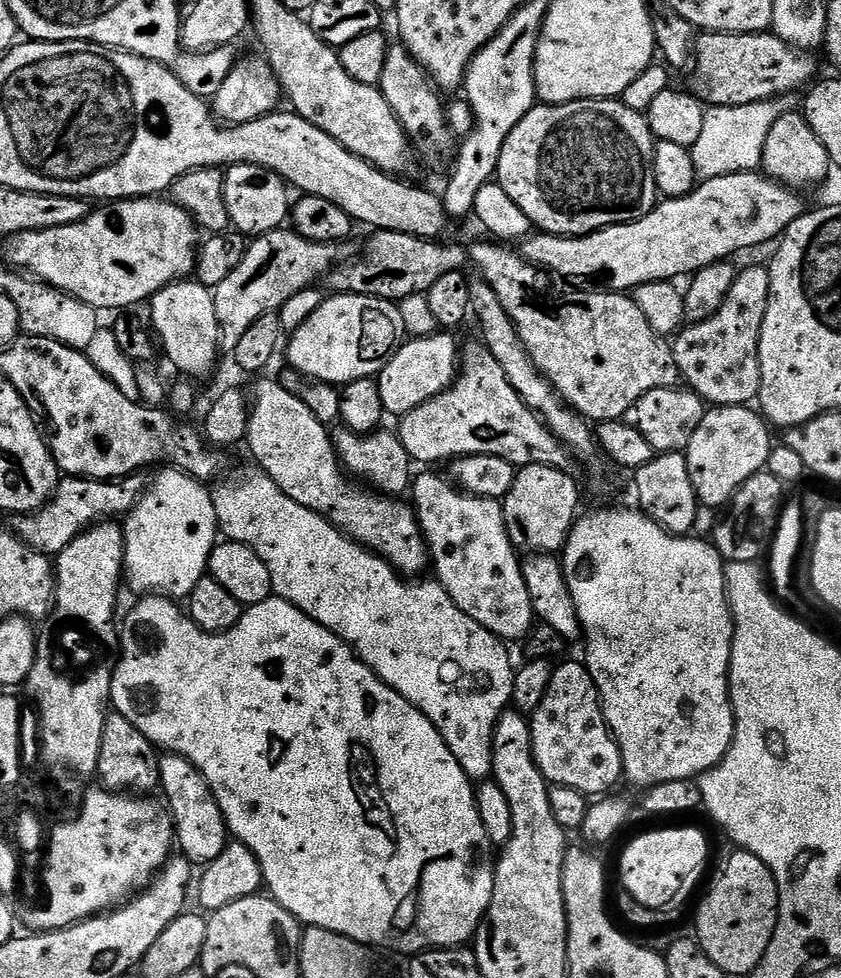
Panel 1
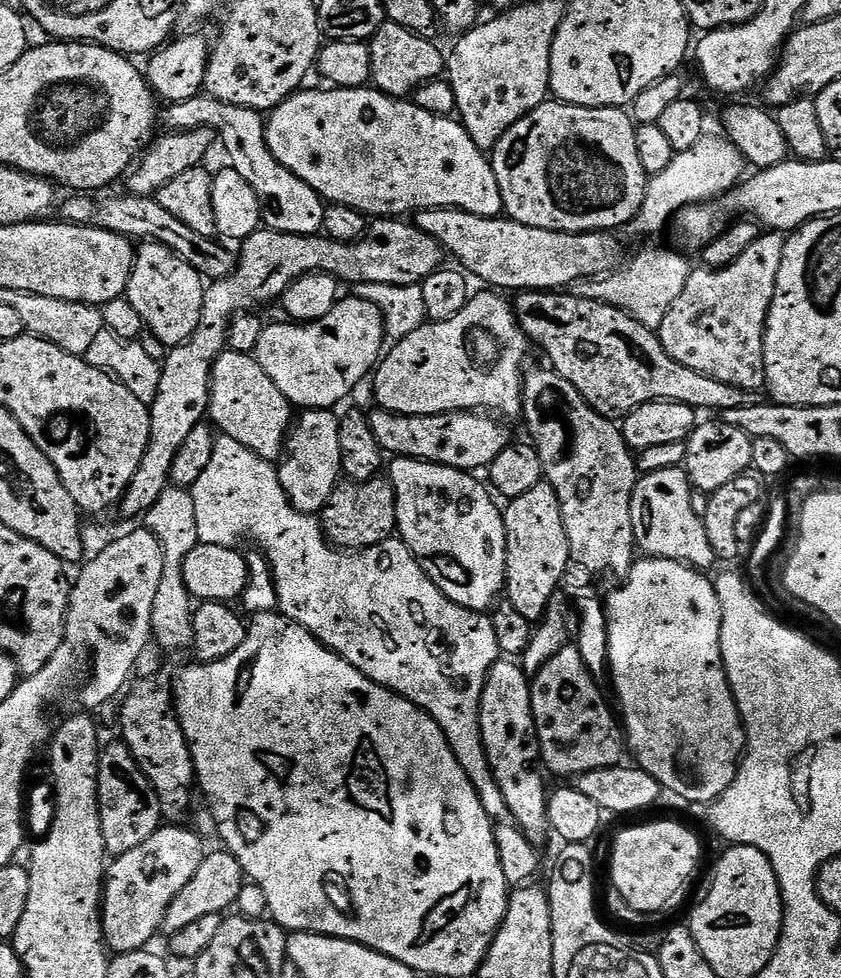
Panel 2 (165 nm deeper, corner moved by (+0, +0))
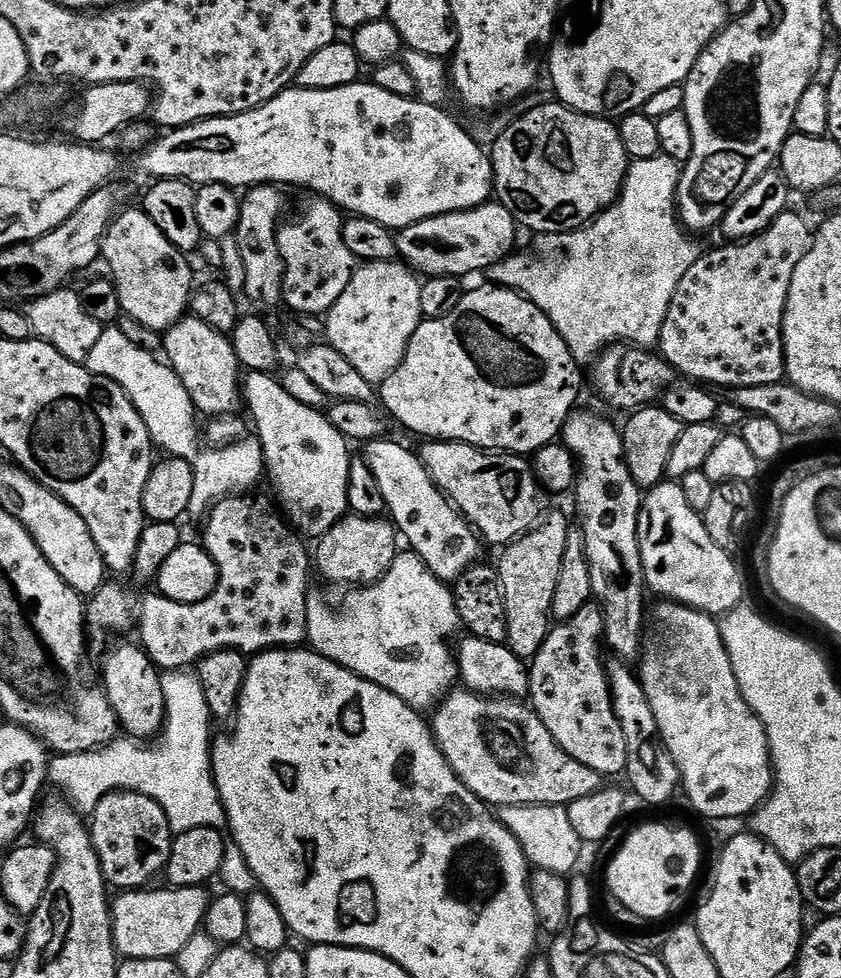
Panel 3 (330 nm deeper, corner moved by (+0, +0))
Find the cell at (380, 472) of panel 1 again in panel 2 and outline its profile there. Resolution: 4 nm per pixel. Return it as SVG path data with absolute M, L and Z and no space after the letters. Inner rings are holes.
M391 479L349 480L337 484L322 513L324 535L341 550L359 550L381 544L397 531L396 495Z

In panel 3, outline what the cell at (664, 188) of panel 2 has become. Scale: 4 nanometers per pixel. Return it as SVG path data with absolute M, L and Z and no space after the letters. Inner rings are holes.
M663 154L645 160L632 160L628 166L628 173L624 179L620 197L603 214L597 216L595 220L584 225L584 227L577 228L574 232L546 232L537 235L535 237L536 245L533 246L532 252L526 253L525 256L513 254L504 260L499 260L497 264L490 266L482 273L483 279L488 279L485 281L489 285L510 288L513 292L519 292L521 296L526 297L530 302L534 302L534 306L538 306L538 310L542 310L542 314L546 314L550 318L554 330L558 330L558 334L566 342L570 354L581 366L591 365L605 348L614 344L635 344L636 347L645 350L659 345L662 322L666 318L666 310L670 310L674 290L678 290L678 282L682 282L682 274L686 274L686 270L690 270L690 266L694 266L694 262L702 254L702 248L699 248L692 241L695 239L685 231L678 219L676 191L680 185L681 171L681 165L676 164L674 158Z

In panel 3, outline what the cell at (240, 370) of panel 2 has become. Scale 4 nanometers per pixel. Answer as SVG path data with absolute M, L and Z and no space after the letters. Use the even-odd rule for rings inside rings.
M185 314L178 323L163 333L162 352L167 363L182 378L182 386L190 390L197 413L228 416L242 404L242 365L231 339L225 333L206 326L196 316Z

